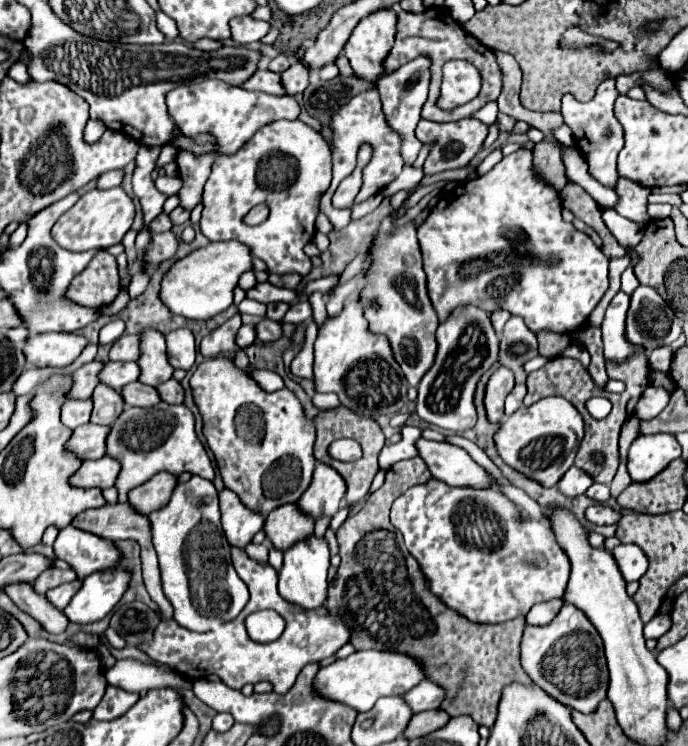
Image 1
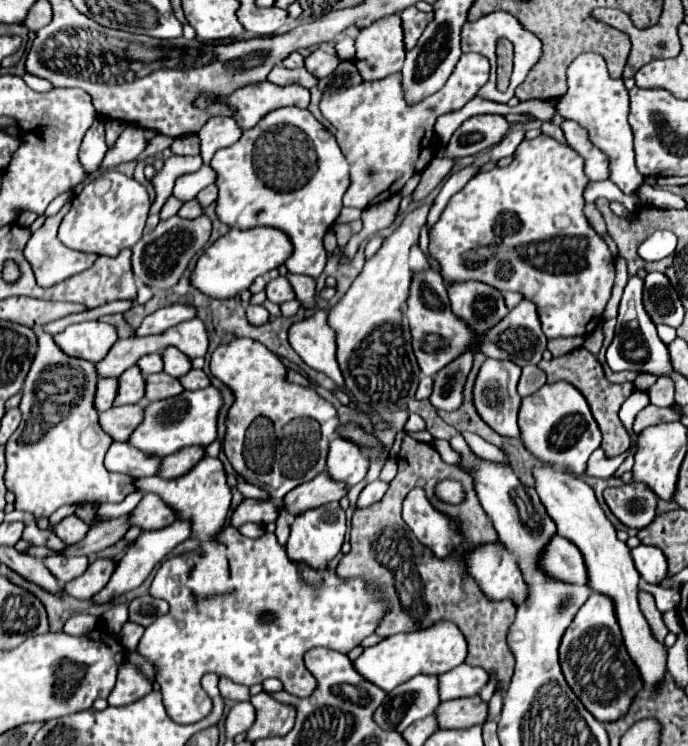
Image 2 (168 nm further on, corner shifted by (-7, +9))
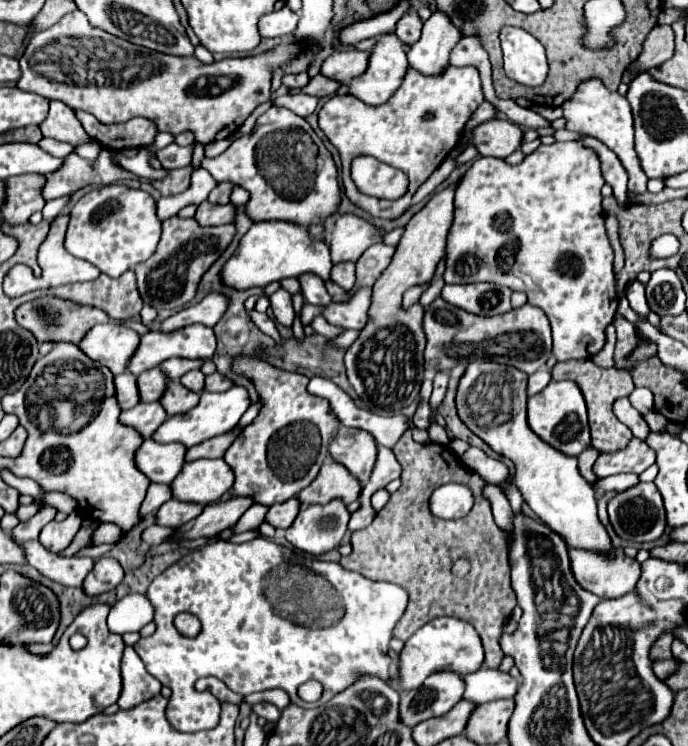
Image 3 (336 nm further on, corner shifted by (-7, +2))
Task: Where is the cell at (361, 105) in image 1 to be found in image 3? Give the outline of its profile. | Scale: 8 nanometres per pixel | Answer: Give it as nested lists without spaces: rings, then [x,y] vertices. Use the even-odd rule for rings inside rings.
[[[447,66],[439,76],[427,76],[415,68],[409,68],[397,94],[393,94],[389,102],[373,108],[361,104],[361,100],[349,94],[335,94],[335,98],[331,98],[319,110],[319,128],[339,150],[341,180],[347,198],[375,218],[399,218],[411,206],[411,198],[417,192],[417,188],[461,142],[467,120],[483,104],[483,100],[485,98],[481,92],[481,80],[477,68],[473,66]],[[427,114],[431,114],[431,120],[425,120]],[[355,154],[369,154],[389,166],[397,166],[399,170],[403,170],[411,180],[409,194],[405,194],[405,198],[399,198],[397,202],[385,202],[361,194],[353,186],[349,176],[349,162],[355,158]]]

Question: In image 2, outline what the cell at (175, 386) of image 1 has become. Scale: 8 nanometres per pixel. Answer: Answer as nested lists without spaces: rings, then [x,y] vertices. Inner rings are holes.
[[[191,369],[189,375],[183,375],[183,377],[179,379],[179,383],[181,383],[185,389],[201,389],[201,387],[207,387],[207,385],[209,385],[209,377],[207,377],[203,371]]]

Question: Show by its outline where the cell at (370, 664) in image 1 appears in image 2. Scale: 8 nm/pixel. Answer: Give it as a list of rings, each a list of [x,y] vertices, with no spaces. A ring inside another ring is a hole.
[[[441,621],[425,631],[413,631],[413,633],[401,633],[391,635],[383,641],[379,641],[373,647],[363,649],[363,653],[353,661],[355,671],[367,679],[369,683],[377,685],[383,691],[391,691],[393,687],[409,681],[411,677],[423,673],[423,675],[441,675],[449,669],[463,663],[467,655],[467,643],[457,625],[449,621]]]

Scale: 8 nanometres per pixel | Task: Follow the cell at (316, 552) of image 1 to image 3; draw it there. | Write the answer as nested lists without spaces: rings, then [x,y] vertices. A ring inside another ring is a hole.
[[[339,498],[327,504],[303,506],[285,538],[307,554],[325,554],[341,544],[347,522],[349,510]]]

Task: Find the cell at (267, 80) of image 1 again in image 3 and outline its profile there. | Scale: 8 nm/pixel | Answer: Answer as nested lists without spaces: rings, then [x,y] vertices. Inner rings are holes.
[[[317,74],[315,78],[309,80],[309,84],[305,88],[301,88],[301,90],[289,90],[289,92],[305,92],[305,94],[321,98],[321,96],[333,96],[341,86],[343,86],[343,82],[337,82],[333,78]]]

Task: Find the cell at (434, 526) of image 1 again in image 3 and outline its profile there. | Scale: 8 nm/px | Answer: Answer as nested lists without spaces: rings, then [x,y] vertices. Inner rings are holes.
[[[571,548],[569,550],[569,558],[571,558],[571,570],[577,578],[577,582],[597,594],[599,598],[619,598],[627,592],[631,592],[641,576],[641,564],[633,558],[627,558],[623,552],[609,552],[609,554],[599,554],[595,550],[575,550]]]

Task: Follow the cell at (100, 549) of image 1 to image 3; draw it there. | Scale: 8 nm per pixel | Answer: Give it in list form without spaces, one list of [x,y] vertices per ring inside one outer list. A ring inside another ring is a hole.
[[[71,514],[63,522],[53,520],[41,530],[39,542],[51,552],[63,552],[71,544],[71,540],[79,528],[81,528],[81,516],[79,514]]]

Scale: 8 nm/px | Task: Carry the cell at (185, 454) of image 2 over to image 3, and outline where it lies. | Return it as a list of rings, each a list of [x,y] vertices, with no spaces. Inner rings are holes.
[[[235,428],[235,430],[229,430],[221,436],[215,436],[215,438],[209,438],[193,448],[187,450],[187,458],[185,460],[199,460],[199,458],[223,458],[223,454],[227,452],[227,448],[233,444],[233,440],[241,434],[243,428]]]

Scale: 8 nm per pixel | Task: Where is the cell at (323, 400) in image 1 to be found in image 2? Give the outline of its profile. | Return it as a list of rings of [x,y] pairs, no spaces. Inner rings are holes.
[[[319,309],[313,317],[293,323],[289,327],[289,343],[297,349],[299,357],[315,371],[325,373],[337,387],[345,387],[341,371],[335,361],[335,339],[327,325],[327,311]]]

